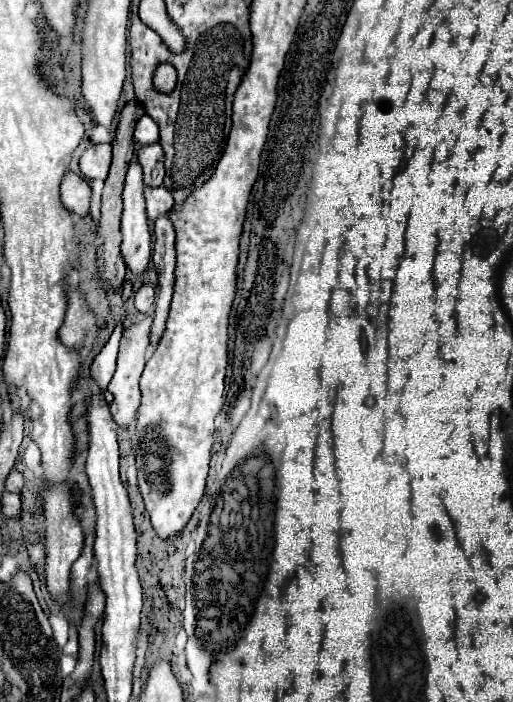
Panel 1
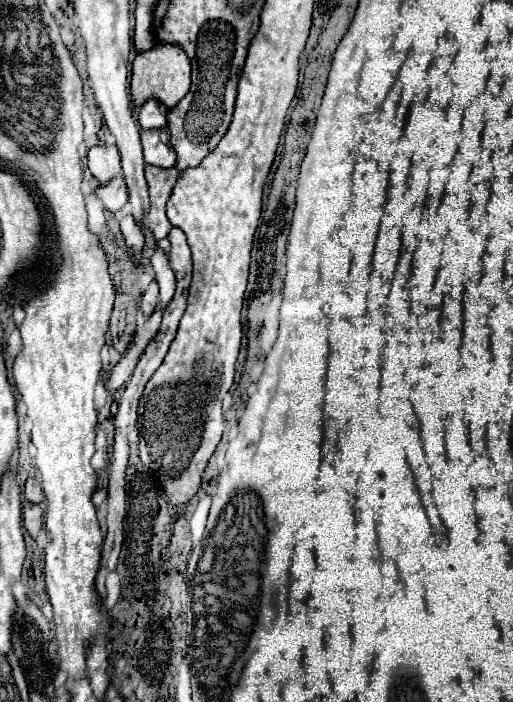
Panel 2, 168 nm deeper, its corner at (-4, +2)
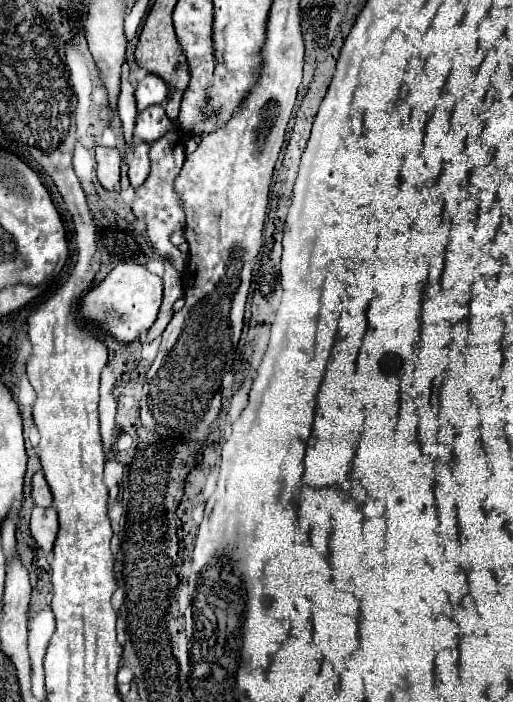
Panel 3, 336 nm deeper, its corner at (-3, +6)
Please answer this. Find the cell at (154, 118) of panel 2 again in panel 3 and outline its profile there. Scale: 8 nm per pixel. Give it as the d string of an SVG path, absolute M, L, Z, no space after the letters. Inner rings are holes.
M148 73L142 81L138 81L136 89L134 89L134 97L136 97L136 107L138 111L150 107L150 105L160 105L166 101L166 93L168 93L168 85L164 83L162 77Z

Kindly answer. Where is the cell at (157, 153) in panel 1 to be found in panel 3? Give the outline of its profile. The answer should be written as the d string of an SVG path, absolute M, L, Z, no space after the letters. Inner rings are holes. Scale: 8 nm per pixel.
M150 105L144 111L138 111L136 115L136 127L134 127L134 137L136 141L146 141L152 143L158 137L162 137L166 131L172 131L176 125L170 121L164 113L162 105Z

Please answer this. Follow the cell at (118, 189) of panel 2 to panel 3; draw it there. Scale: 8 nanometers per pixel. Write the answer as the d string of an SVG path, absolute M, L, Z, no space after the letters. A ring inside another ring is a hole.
M136 143L136 147L134 147L132 161L128 165L128 177L130 177L130 183L134 187L140 187L144 183L144 179L148 177L148 173L150 173L148 149L150 149L150 145L144 145L144 143Z

